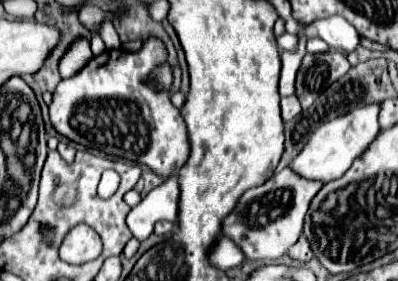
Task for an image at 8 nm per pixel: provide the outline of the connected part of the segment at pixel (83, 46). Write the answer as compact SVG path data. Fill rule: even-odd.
M77 37L69 49L65 51L65 55L59 61L59 73L63 79L73 77L75 73L79 73L87 61L93 57L91 49L89 49L89 39L87 37Z

